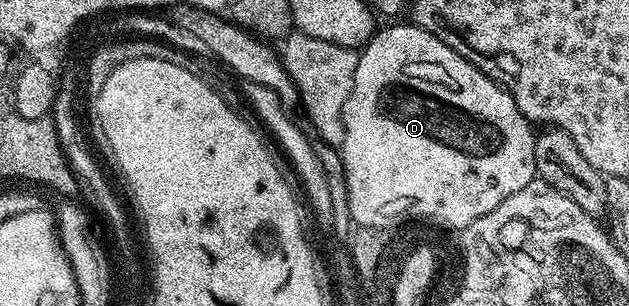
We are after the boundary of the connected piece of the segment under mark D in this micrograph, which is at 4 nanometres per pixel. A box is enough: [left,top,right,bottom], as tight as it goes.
[342,23,536,223]

